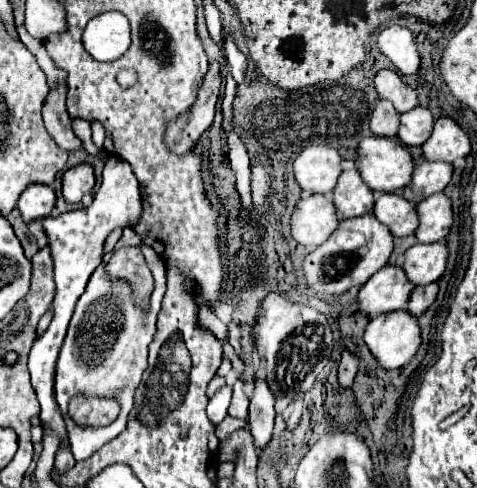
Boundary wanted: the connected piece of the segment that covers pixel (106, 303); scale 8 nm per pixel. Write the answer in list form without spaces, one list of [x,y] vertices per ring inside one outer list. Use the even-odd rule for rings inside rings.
[[[124,229],[116,249],[124,245],[136,245],[142,249],[142,255],[156,279],[156,287],[150,299],[150,313],[142,313],[132,301],[130,301],[130,289],[126,285],[112,285],[105,274],[105,265],[112,256],[106,253],[98,269],[92,273],[86,291],[76,303],[72,321],[68,325],[68,335],[64,339],[64,345],[60,349],[58,365],[56,365],[56,401],[60,405],[60,411],[64,415],[66,427],[68,427],[68,441],[70,451],[76,461],[82,461],[90,457],[94,451],[98,451],[102,445],[106,445],[110,439],[114,439],[118,433],[126,429],[128,415],[134,409],[134,391],[138,389],[142,381],[142,373],[148,369],[146,357],[148,357],[148,345],[156,333],[156,315],[160,311],[164,293],[166,293],[166,269],[164,259],[158,257],[158,253],[144,253],[142,239],[132,231]],[[74,393],[92,393],[92,395],[112,395],[120,399],[120,415],[114,423],[106,427],[90,427],[90,425],[78,425],[68,423],[68,399]]]

